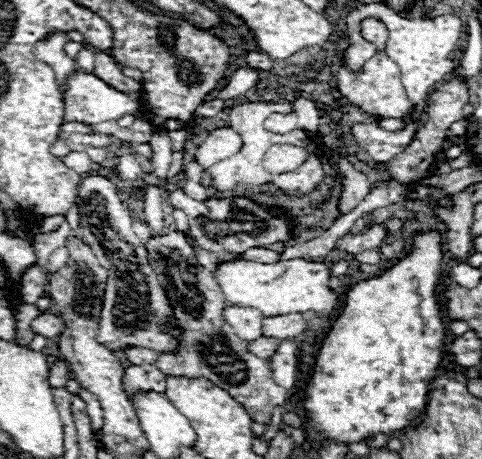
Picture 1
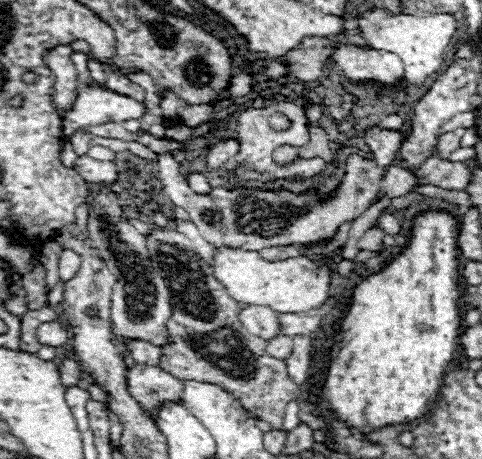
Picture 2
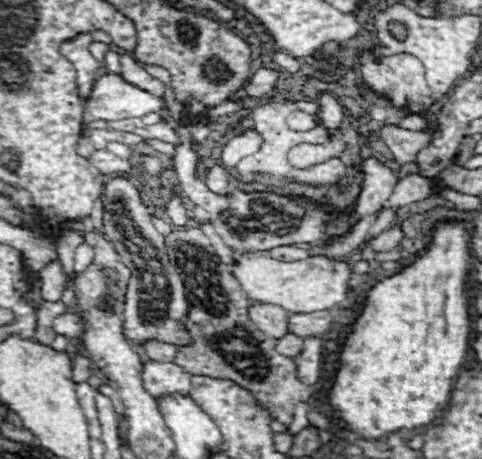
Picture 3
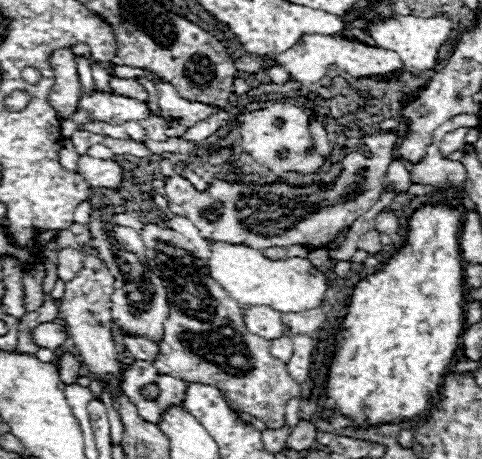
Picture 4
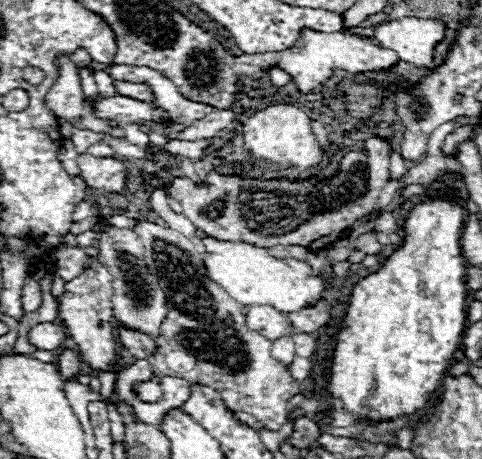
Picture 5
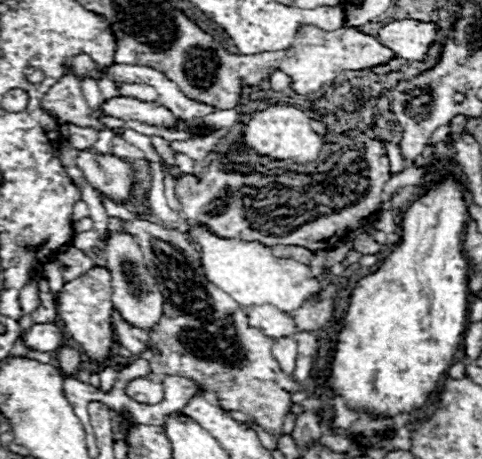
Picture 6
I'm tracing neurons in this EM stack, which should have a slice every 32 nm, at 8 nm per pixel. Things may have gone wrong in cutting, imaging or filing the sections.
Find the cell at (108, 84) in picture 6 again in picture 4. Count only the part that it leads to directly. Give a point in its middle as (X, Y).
(101, 77)

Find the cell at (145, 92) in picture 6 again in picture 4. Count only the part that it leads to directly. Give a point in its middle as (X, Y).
(126, 88)

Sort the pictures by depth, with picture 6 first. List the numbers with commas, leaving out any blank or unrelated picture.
6, 5, 4, 2, 3, 1

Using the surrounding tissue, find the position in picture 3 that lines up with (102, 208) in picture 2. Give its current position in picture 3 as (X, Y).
(118, 202)

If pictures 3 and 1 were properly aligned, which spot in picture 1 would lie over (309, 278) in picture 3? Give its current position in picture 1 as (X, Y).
(286, 280)

